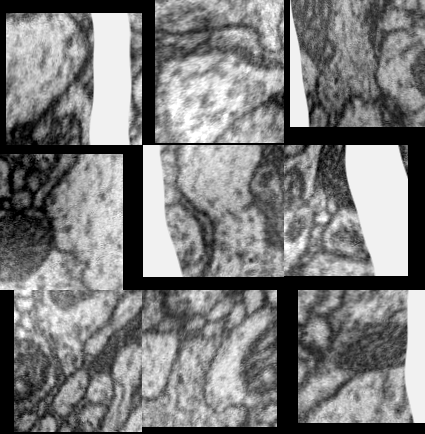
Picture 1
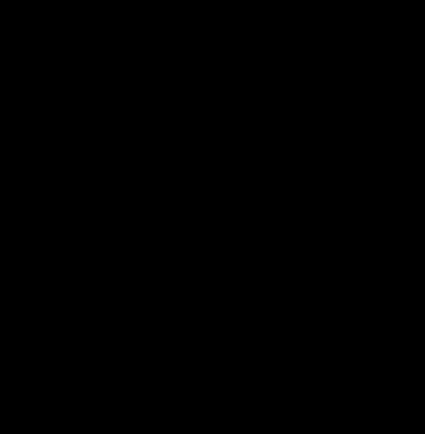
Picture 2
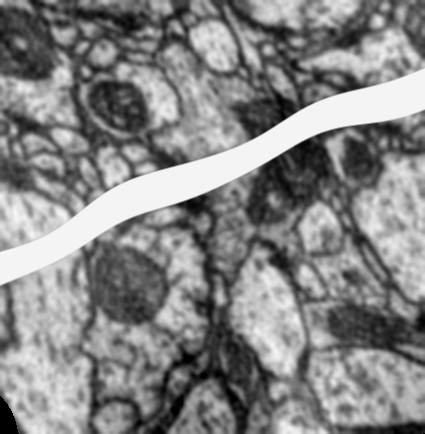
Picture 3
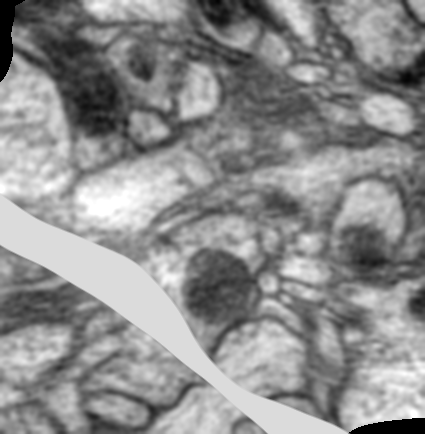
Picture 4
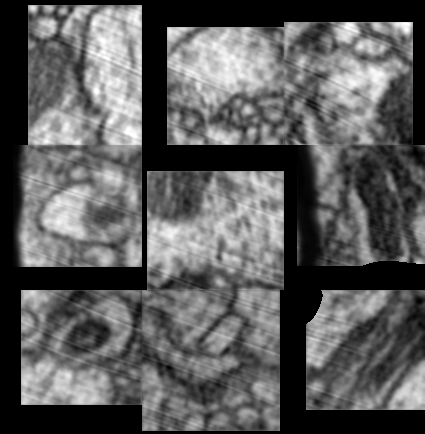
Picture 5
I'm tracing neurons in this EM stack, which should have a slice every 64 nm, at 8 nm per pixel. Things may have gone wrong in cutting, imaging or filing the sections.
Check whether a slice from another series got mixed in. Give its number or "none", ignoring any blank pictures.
none

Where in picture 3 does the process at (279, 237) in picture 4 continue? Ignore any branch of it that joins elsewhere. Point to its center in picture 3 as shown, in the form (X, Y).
(169, 214)

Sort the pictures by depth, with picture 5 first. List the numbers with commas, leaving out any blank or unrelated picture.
5, 4, 3, 1

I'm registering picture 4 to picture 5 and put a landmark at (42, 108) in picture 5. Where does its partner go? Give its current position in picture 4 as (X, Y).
(204, 306)

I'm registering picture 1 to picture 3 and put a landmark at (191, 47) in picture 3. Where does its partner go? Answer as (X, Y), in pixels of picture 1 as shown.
(179, 350)

